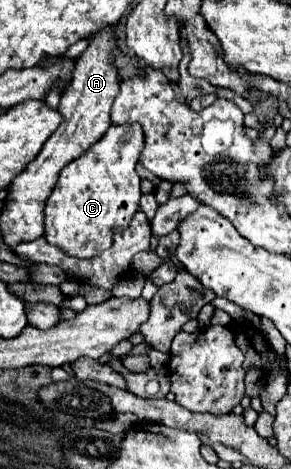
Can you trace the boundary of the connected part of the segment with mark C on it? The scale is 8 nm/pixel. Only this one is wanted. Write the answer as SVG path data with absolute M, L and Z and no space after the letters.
M123 124L123 126L111 126L103 138L93 144L81 158L69 162L47 198L45 206L45 240L53 246L57 246L67 256L75 258L93 258L99 256L103 250L107 250L113 244L113 234L117 228L127 228L133 220L135 212L139 210L139 174L135 172L137 158L143 150L143 132L139 124Z

